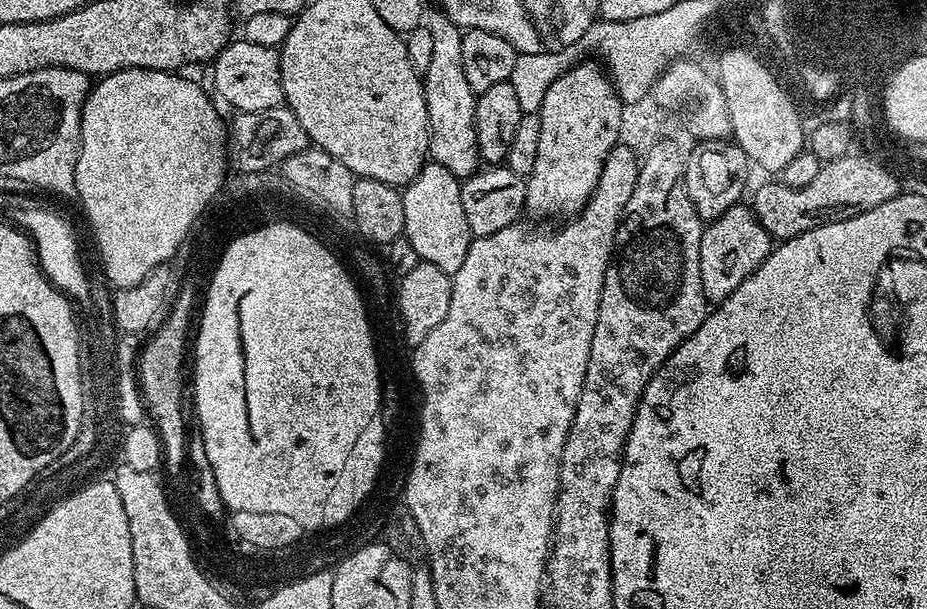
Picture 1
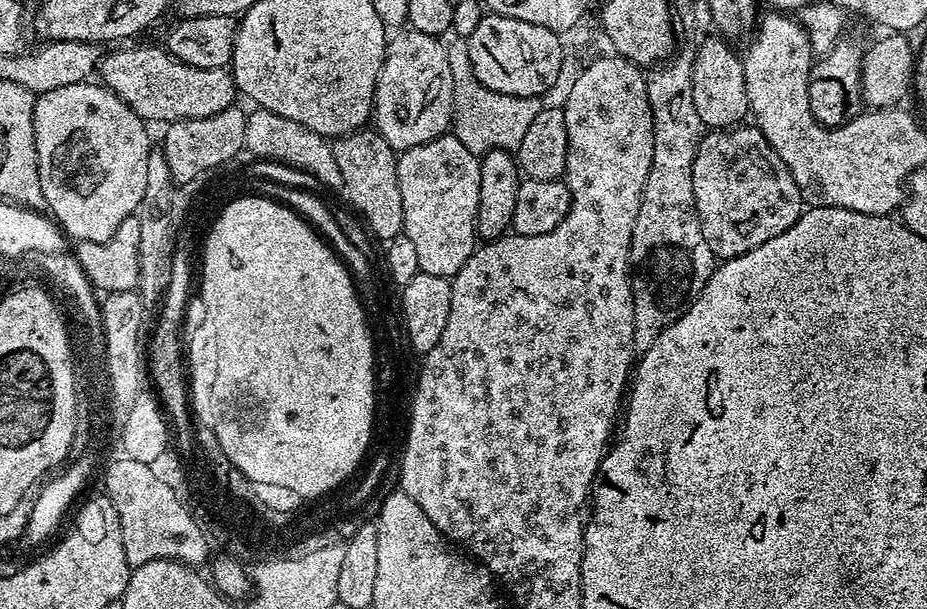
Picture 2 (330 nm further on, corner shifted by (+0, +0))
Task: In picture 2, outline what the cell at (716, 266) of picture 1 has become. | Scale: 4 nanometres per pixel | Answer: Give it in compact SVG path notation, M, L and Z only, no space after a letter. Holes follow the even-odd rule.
M744 127L712 130L701 135L698 154L694 154L694 202L702 226L702 238L706 238L706 246L710 246L713 257L720 262L738 258L762 246L762 242L778 238L778 234L790 230L806 210L802 194L782 158L774 154L759 128Z

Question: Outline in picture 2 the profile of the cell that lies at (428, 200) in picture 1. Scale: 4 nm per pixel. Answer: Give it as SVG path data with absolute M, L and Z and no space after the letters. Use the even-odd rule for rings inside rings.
M445 134L434 138L430 142L426 142L422 146L414 146L410 150L399 153L396 158L396 169L398 170L398 186L402 190L402 214L404 215L403 235L408 236L410 242L414 242L414 251L418 254L420 271L426 274L438 274L439 276L449 278L456 276L458 270L462 270L462 266L466 266L466 258L470 258L472 251L478 247L476 215L478 214L478 190L480 189L480 156L475 152L466 150L466 146L462 146L462 142L456 135Z

